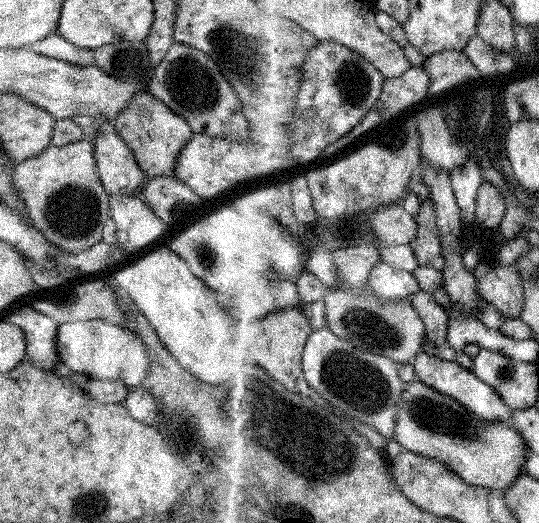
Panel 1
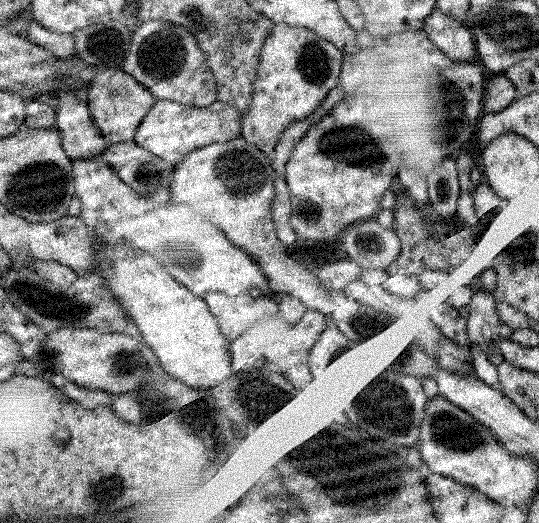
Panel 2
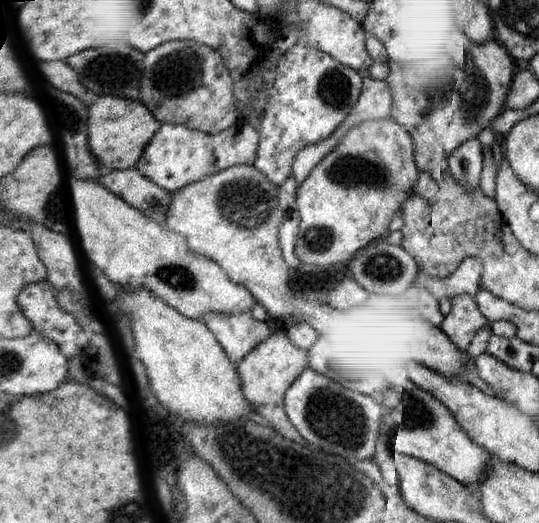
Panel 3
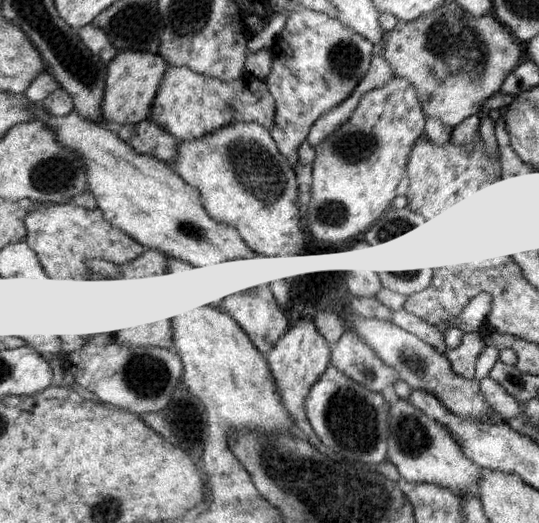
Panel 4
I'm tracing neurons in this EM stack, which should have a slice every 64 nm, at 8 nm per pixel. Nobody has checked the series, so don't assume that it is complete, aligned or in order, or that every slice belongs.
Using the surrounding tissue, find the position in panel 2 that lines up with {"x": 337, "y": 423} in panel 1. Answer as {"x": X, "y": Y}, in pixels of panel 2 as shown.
{"x": 370, "y": 449}

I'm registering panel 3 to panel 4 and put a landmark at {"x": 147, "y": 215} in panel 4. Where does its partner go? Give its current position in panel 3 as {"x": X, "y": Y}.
{"x": 124, "y": 260}

